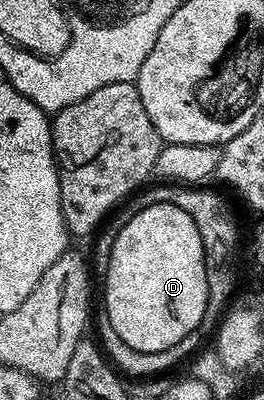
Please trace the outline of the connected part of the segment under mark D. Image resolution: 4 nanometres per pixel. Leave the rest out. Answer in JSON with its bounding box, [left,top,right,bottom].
[106,204,207,352]

